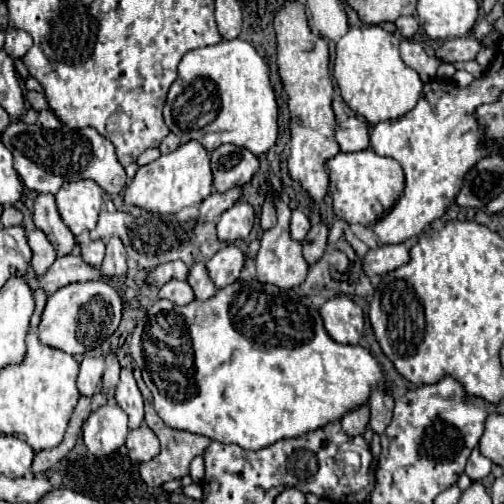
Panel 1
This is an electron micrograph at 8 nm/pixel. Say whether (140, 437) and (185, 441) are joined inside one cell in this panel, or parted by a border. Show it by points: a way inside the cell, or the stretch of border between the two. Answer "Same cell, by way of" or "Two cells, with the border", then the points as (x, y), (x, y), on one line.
Two cells, with the border (139, 465), (150, 462), (160, 452), (159, 439), (144, 423)

